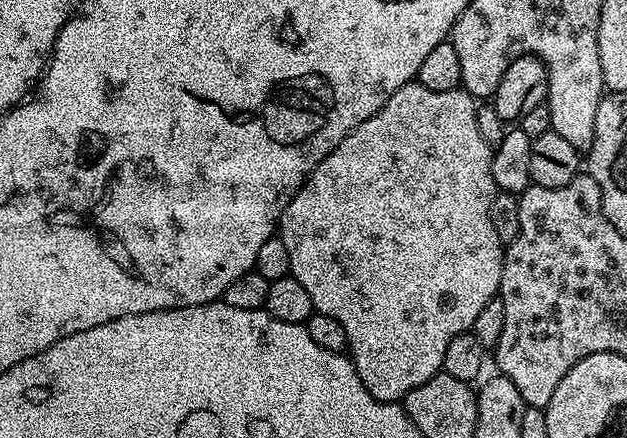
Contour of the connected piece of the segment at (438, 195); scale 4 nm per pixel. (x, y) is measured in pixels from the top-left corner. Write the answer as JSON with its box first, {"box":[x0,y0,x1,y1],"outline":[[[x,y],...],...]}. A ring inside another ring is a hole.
{"box":[278,80,506,402],"outline":[[[417,80],[398,87],[398,91],[386,99],[379,111],[370,115],[370,119],[361,121],[360,126],[350,131],[342,143],[338,143],[338,147],[334,147],[334,151],[330,151],[330,155],[326,155],[326,159],[314,167],[314,171],[305,178],[303,185],[297,188],[290,203],[281,212],[278,235],[282,243],[286,243],[286,251],[290,251],[290,276],[306,287],[315,312],[330,315],[330,319],[338,319],[338,323],[342,323],[352,368],[358,371],[366,391],[375,401],[399,402],[410,391],[414,391],[414,387],[441,372],[450,339],[454,339],[454,335],[469,332],[482,307],[497,300],[506,247],[498,239],[494,223],[490,223],[490,203],[494,203],[498,190],[492,174],[493,146],[488,145],[486,139],[482,139],[482,131],[478,131],[477,108],[477,98],[463,87],[454,91],[430,91],[430,87],[422,87]]]}

